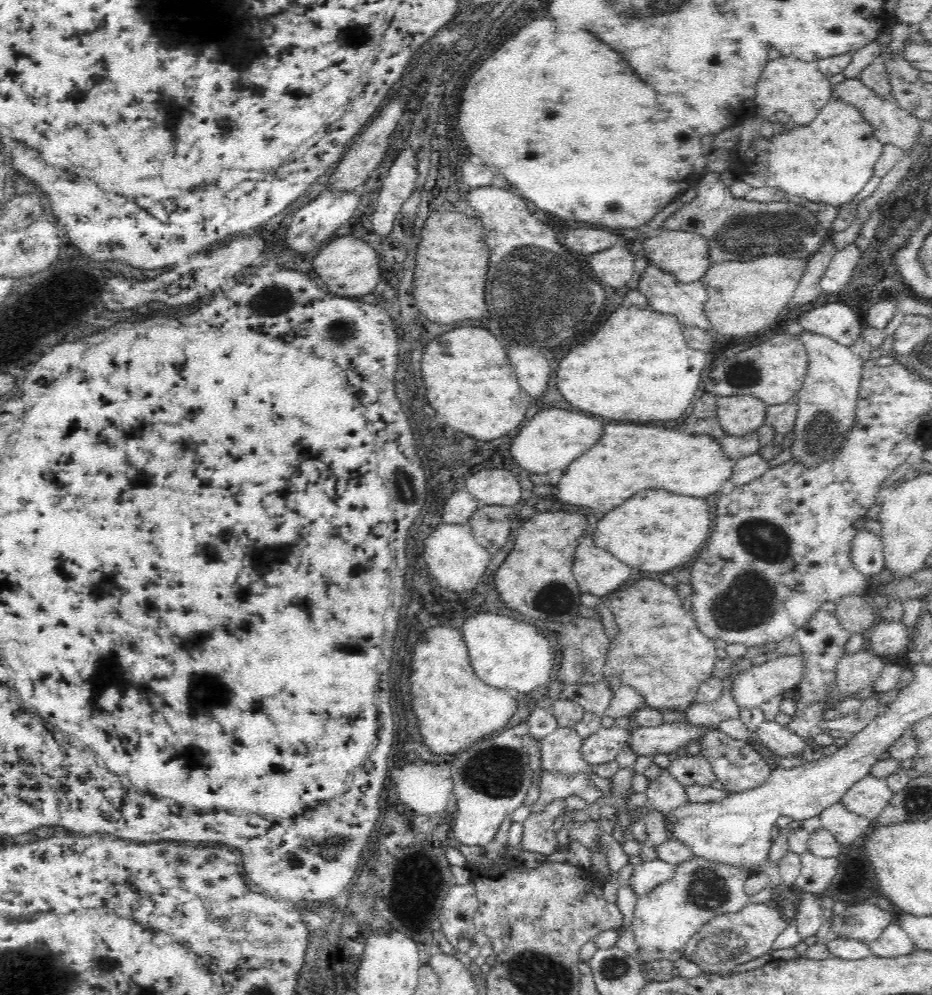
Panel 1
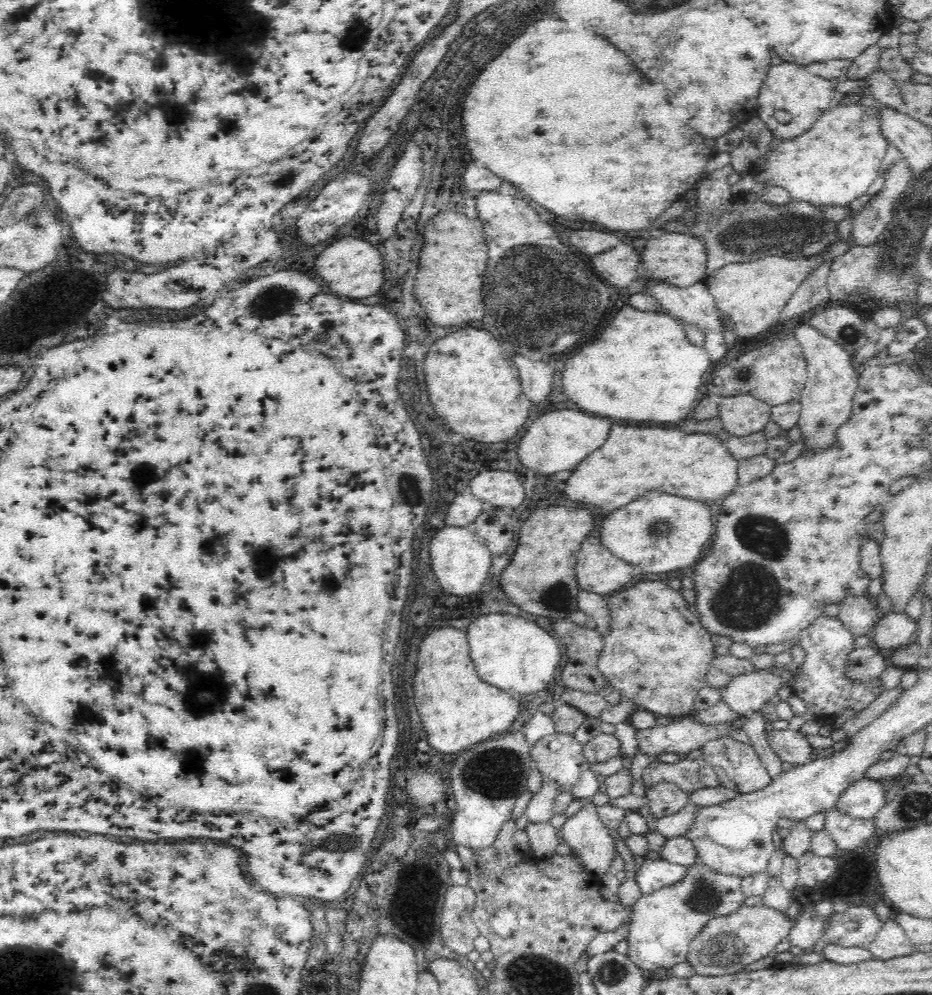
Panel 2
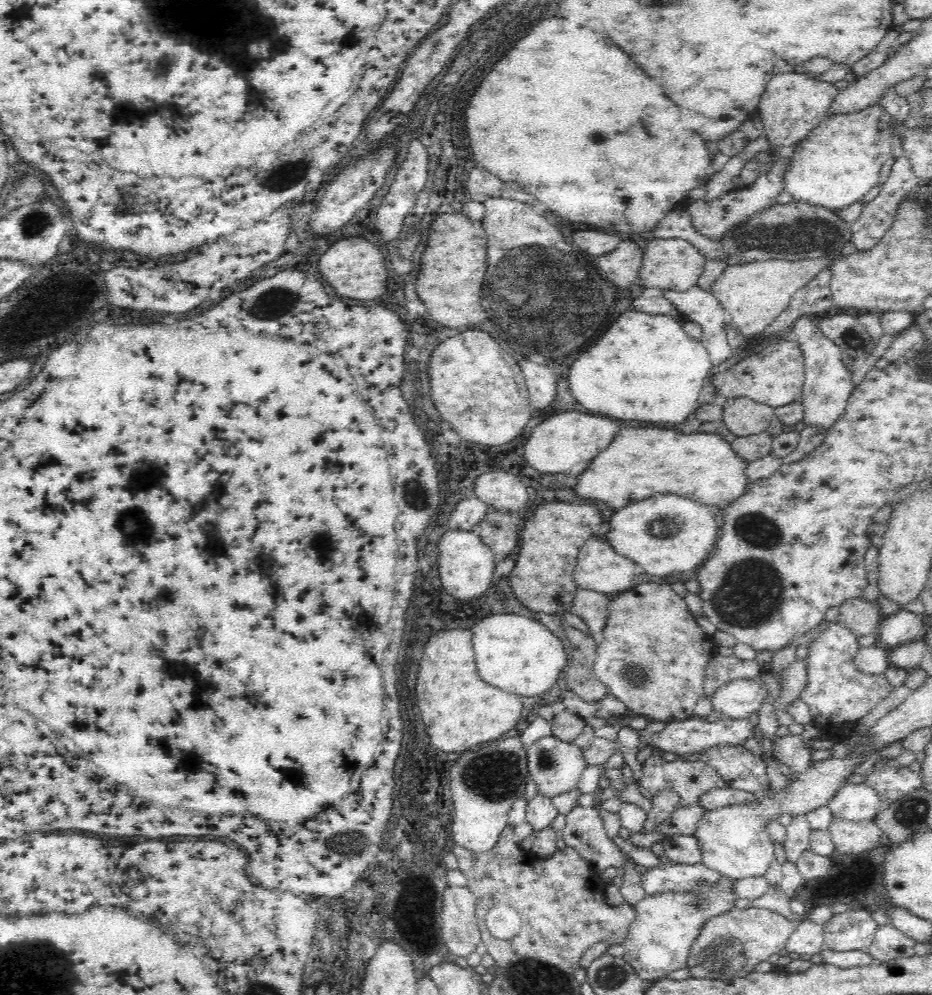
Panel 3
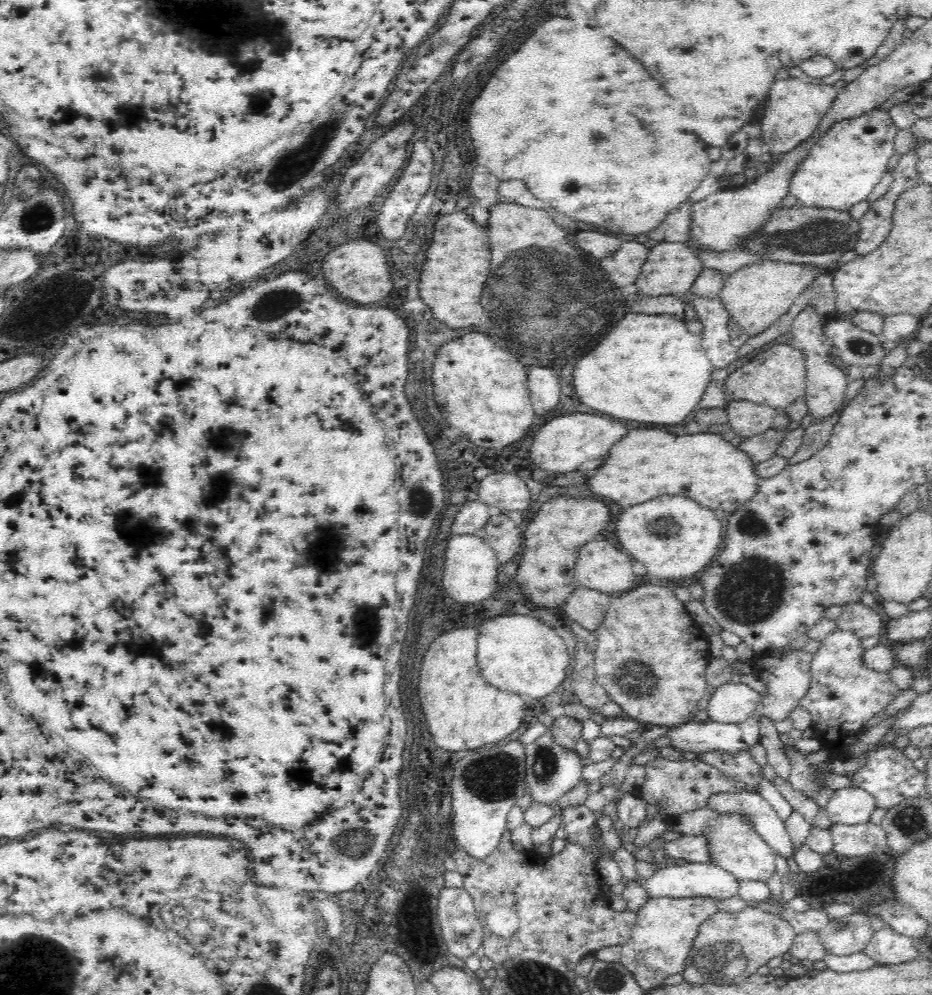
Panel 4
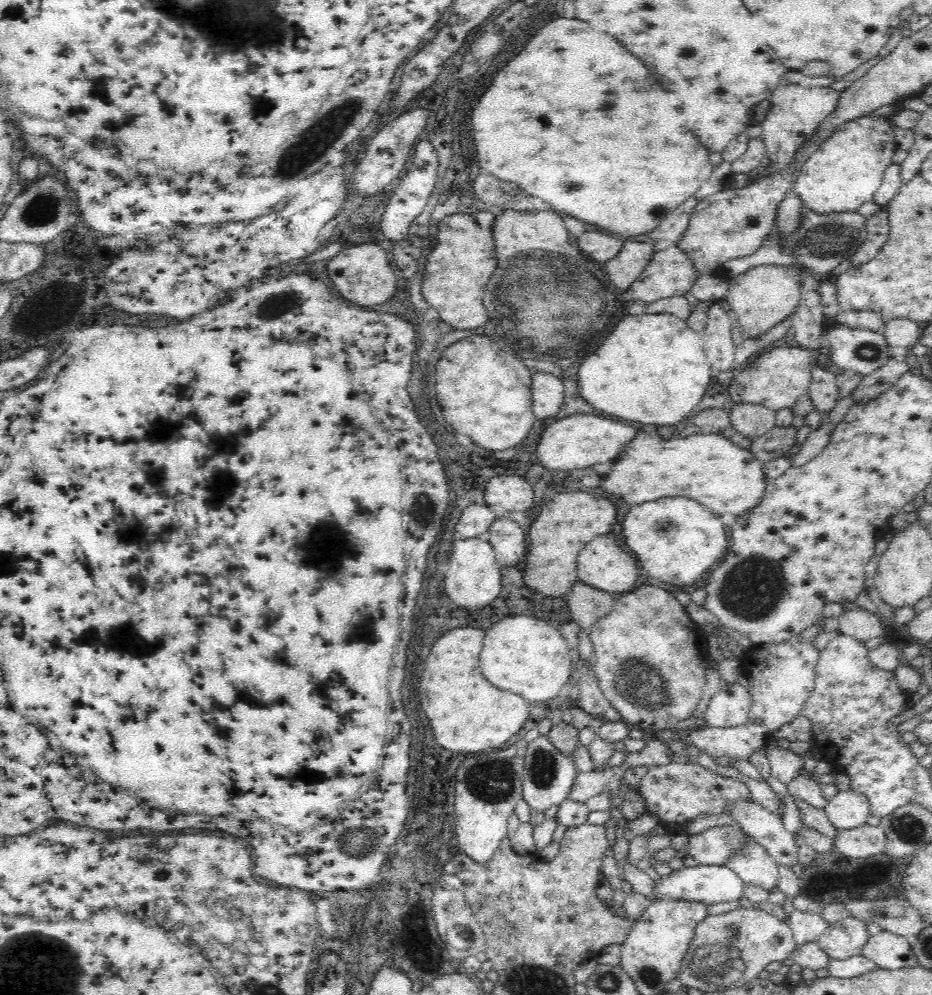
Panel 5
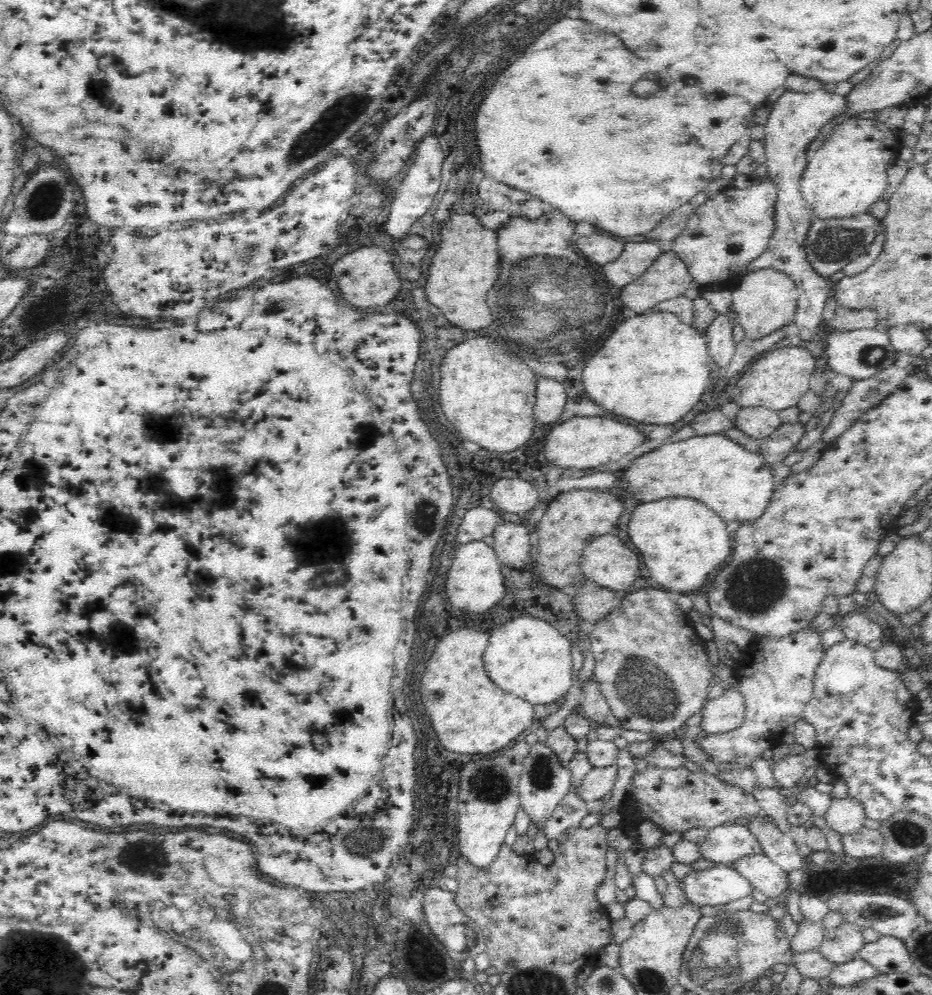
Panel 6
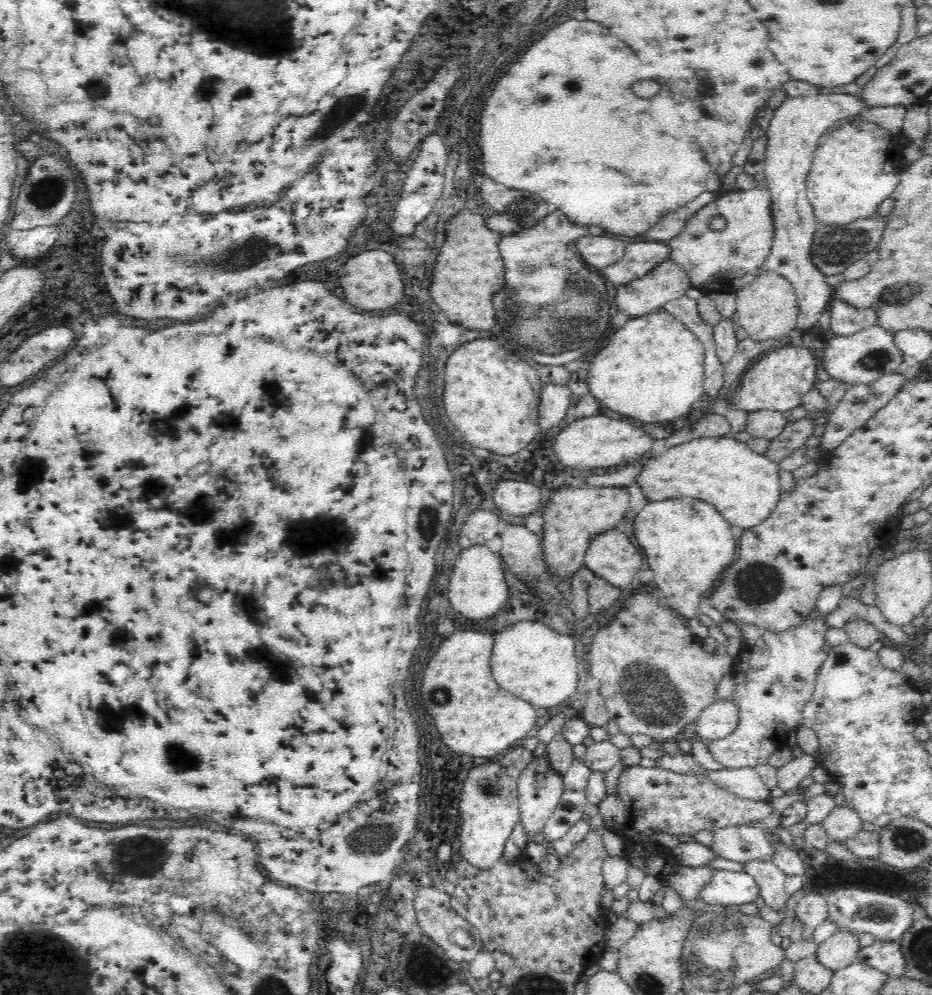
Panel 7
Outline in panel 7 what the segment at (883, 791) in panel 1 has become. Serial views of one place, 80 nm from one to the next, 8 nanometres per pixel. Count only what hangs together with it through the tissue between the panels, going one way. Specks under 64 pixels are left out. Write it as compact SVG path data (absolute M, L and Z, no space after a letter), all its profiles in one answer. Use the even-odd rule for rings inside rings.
M845 804L834 807L822 824L828 836L828 842L843 846L861 830L862 821L858 812Z

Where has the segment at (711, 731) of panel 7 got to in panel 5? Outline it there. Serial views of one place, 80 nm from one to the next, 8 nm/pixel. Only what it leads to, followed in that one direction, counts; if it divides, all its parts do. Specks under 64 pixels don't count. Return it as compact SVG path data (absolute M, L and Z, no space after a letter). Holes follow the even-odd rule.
M735 682L722 683L722 688L710 700L705 712L706 726L712 730L744 725L748 722L751 702L748 688Z

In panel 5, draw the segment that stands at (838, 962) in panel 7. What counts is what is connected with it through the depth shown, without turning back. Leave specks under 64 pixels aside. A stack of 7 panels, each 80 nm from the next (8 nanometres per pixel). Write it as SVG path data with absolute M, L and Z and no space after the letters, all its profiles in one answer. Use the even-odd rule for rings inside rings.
M854 917L839 920L829 924L817 943L830 958L844 960L850 956L860 955L870 938L866 925L866 922Z

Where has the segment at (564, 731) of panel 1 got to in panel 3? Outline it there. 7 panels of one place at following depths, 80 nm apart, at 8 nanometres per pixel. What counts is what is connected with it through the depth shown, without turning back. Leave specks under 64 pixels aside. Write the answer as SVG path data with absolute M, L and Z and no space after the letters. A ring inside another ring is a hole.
M553 735L544 736L527 748L529 779L536 783L537 790L544 796L554 798L578 786L582 772L589 766L583 749L575 742L564 742Z

